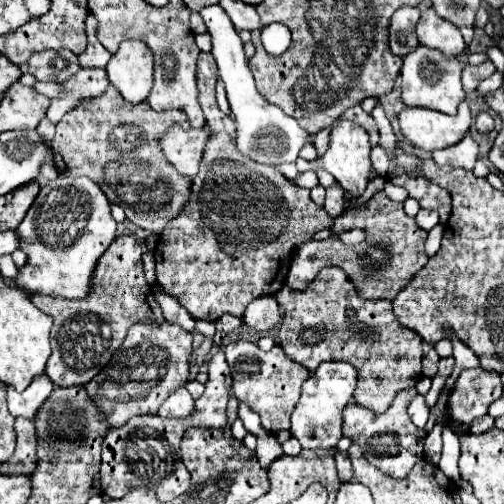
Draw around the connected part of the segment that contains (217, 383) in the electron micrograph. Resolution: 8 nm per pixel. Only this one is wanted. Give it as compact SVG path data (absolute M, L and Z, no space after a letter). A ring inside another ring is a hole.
M219 351L208 363L208 381L205 383L203 395L194 401L193 413L181 419L181 425L185 429L193 425L223 429L227 387L231 387L231 373L225 361L225 354Z

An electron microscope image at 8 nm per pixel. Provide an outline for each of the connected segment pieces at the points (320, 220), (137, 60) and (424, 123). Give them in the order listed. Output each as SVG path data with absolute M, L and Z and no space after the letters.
M211 53L197 59L199 103L211 131L191 197L183 211L167 223L157 247L157 283L195 319L217 321L223 315L243 317L245 307L263 295L275 295L287 279L289 263L299 245L321 229L333 227L333 217L309 197L309 189L293 185L275 167L261 165L235 147L235 121L219 111L215 101L217 67Z
M123 41L107 63L107 77L127 103L143 103L153 87L153 55L149 47L143 41Z
M465 101L459 105L459 113L453 117L437 111L409 107L405 107L399 115L403 135L415 147L421 147L425 151L447 149L451 145L457 145L471 129L471 121L471 109Z

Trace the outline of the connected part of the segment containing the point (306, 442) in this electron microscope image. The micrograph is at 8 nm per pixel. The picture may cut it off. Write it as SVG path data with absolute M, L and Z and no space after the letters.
M345 361L321 363L301 387L301 399L291 415L291 435L299 439L303 449L331 449L343 437L343 409L353 397L357 385L357 371Z

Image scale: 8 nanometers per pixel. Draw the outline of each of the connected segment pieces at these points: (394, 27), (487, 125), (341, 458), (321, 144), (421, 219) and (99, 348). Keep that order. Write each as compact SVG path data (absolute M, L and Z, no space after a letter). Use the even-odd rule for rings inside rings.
M401 7L393 13L389 27L389 45L395 55L405 57L419 45L415 39L415 25L419 17L421 11L417 7Z
M479 113L477 117L475 117L475 129L479 131L479 133L491 133L493 129L495 129L495 121L493 121L493 117L489 115L489 113Z
M339 451L335 455L335 461L337 461L337 471L339 471L339 479L341 483L347 483L353 479L353 467L351 467L351 461L349 461L349 453L347 451Z
M331 127L321 129L319 133L315 133L315 147L317 147L317 155L319 155L319 157L321 157L321 155L327 151L327 147L329 147L329 135L331 135Z
M421 209L419 213L417 213L417 223L419 223L419 227L423 227L425 231L429 231L429 229L433 229L437 223L439 223L439 215L435 213L435 211L429 211L429 209Z
M121 235L99 257L91 277L91 289L83 299L51 297L41 293L31 295L31 301L55 319L51 329L53 353L47 361L47 377L57 387L87 385L87 381L91 381L119 349L133 323L163 323L161 307L143 277L141 255L143 249L139 241L131 235Z

